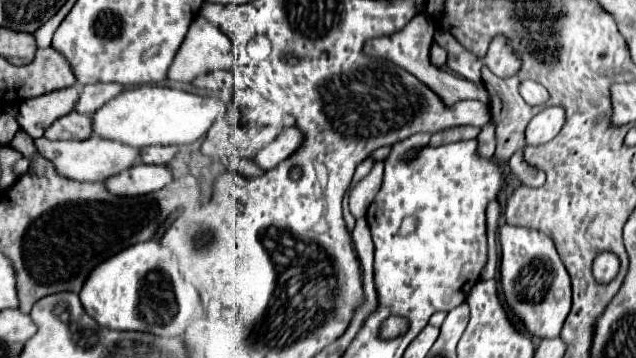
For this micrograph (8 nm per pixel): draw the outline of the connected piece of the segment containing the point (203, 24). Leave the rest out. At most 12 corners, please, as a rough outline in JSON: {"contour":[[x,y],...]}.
{"contour":[[191,22],[167,78],[191,82],[235,64],[229,36]]}

